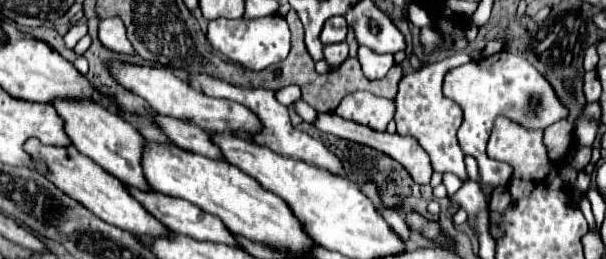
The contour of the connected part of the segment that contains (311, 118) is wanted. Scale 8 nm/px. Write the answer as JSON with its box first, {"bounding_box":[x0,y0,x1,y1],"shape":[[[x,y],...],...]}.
{"bounding_box":[295,100,317,124],"shape":[[[301,100],[301,104],[297,102],[295,104],[295,108],[297,108],[297,112],[299,112],[299,116],[305,120],[305,122],[309,122],[309,124],[315,124],[315,120],[317,120],[317,112],[309,106],[309,104],[305,104],[303,100]]]}

